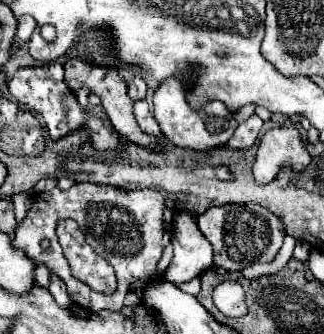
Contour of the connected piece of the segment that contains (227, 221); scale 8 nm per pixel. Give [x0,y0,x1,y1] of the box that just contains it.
[197,204,285,270]

